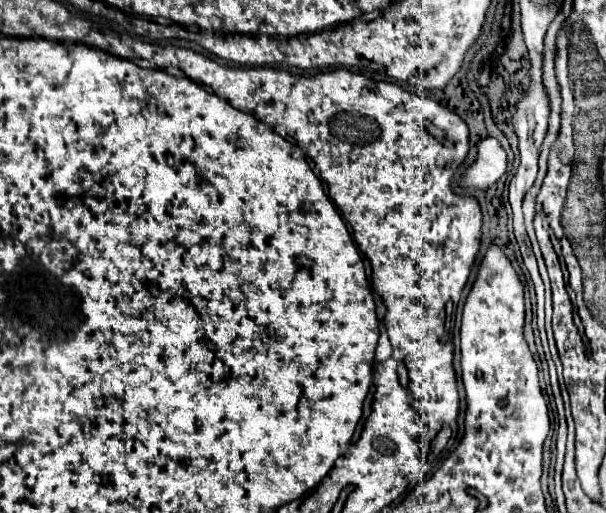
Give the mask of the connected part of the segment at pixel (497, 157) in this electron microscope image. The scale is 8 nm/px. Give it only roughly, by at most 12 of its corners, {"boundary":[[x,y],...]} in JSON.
{"boundary":[[496,138],[478,144],[462,184],[486,190],[506,172]]}

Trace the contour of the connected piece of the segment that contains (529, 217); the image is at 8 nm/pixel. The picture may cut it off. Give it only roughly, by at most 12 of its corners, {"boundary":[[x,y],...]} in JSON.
{"boundary":[[538,172],[534,186],[528,190],[522,206],[528,236],[534,236],[536,196],[540,192],[542,172]]}

